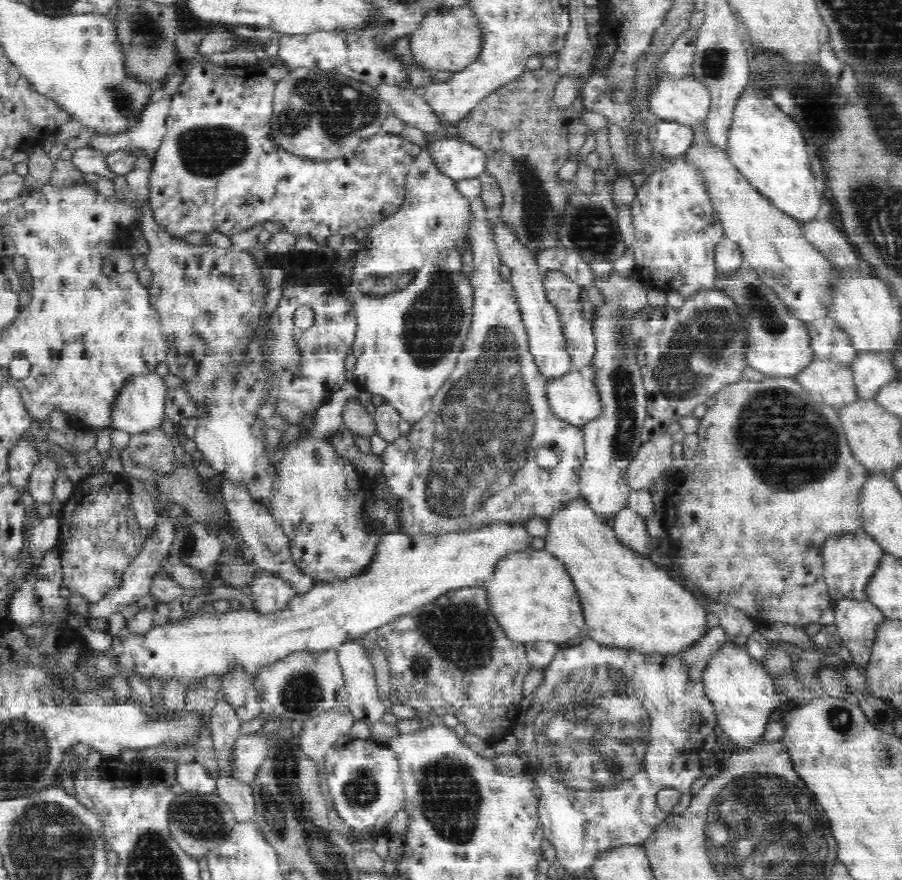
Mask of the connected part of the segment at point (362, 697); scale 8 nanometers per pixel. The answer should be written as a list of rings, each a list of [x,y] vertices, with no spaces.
[[[358,642],[343,643],[338,660],[345,681],[344,696],[350,712],[368,725],[382,721],[388,712],[381,702],[374,667]]]

